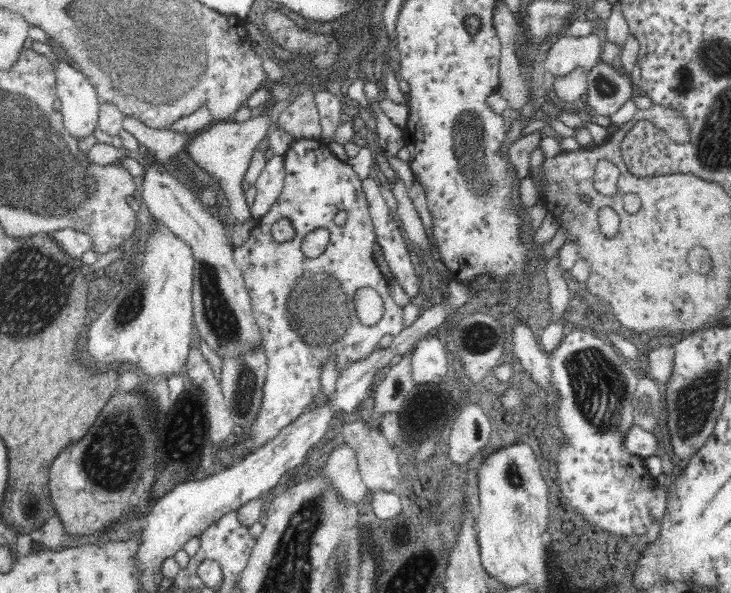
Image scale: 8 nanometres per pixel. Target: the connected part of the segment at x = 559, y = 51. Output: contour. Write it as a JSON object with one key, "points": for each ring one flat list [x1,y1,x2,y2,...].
{"points":[[593,33,586,37,564,34,557,38,546,54,544,65,547,72,561,77,582,67,592,71,604,58,603,36]]}

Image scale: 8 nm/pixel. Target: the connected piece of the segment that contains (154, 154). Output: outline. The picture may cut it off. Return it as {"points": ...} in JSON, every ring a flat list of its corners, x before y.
{"points":[[125,116,123,128,138,140,139,145,147,148,150,162,160,163,162,166,168,166,170,160,178,157,193,138,206,132,205,129,194,133,178,132,171,128,149,129,140,121,129,116]]}

